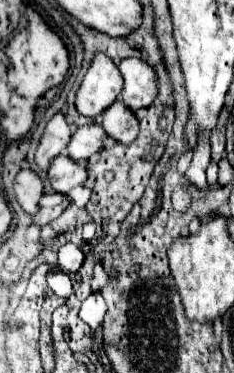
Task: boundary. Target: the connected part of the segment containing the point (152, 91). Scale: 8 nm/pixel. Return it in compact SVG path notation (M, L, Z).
M128 57L120 61L118 65L122 79L124 79L124 89L120 93L122 103L130 111L138 111L142 107L148 107L154 97L156 97L156 77L154 69L150 69L148 63L136 57Z

